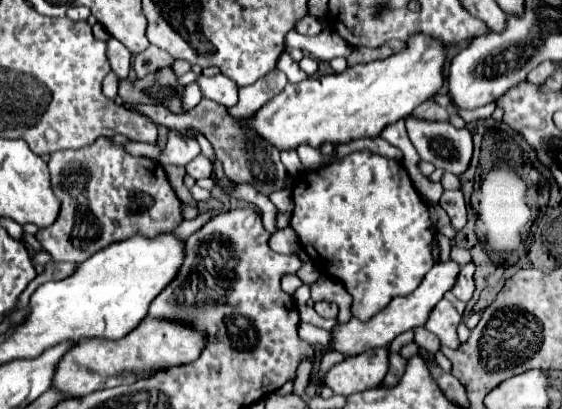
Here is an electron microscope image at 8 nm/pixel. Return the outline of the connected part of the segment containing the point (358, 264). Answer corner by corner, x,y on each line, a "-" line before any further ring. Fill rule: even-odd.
363,150
353,152
325,168
305,172
299,180
307,182
307,190
293,190
295,210
291,216
291,228
299,234
303,250
309,254
311,262
321,266
325,274
331,274
345,284
347,292
353,296
351,312
355,316
369,320
385,308
393,296
409,294
419,286
423,276
435,264
431,258
435,228
429,220
425,202
399,162

